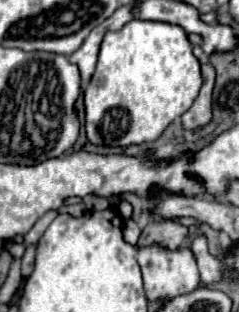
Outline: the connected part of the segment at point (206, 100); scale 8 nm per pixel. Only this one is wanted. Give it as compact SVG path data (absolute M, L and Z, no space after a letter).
M210 64L202 66L202 76L204 76L204 84L200 88L198 98L194 100L194 104L190 106L190 110L186 110L182 114L182 126L186 130L194 130L200 126L206 126L212 120L212 88L214 88L214 68Z

